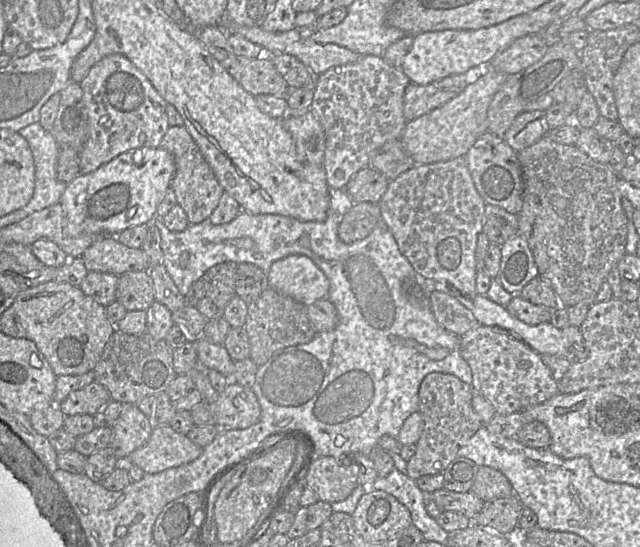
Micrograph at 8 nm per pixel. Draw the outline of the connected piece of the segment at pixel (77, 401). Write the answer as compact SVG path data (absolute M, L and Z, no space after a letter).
M93 381L89 385L71 392L63 401L55 403L65 416L76 414L95 415L111 401L107 388Z

